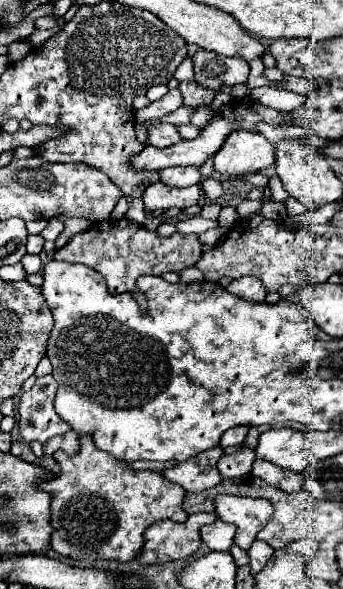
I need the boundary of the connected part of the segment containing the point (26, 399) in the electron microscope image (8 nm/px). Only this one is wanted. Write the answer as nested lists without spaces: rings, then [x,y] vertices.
[[[52,374],[38,378],[34,386],[20,396],[18,428],[26,442],[48,442],[54,436],[66,434],[70,428],[54,412],[54,394],[58,382]]]

